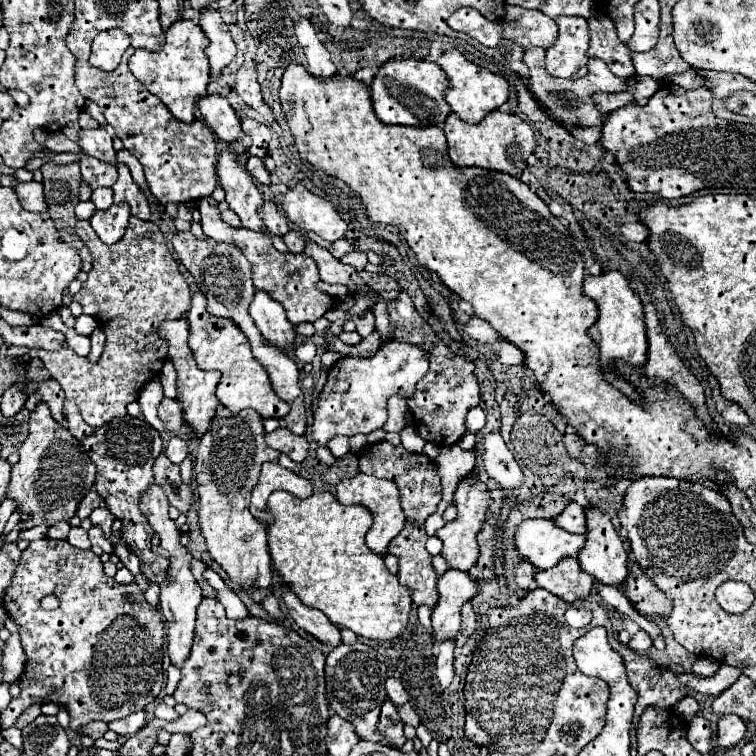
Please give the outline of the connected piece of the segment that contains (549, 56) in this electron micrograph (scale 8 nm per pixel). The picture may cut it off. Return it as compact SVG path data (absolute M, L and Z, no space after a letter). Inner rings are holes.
M558 16L558 40L546 52L546 70L556 78L588 74L588 22L580 16Z

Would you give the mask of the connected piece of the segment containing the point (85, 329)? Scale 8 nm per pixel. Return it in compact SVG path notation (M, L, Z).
M81 314L78 318L76 318L74 329L78 334L88 337L98 326L99 324L96 318Z

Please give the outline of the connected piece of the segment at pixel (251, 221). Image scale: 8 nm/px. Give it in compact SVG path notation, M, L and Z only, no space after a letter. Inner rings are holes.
M240 142L226 144L218 154L218 178L226 192L226 202L238 214L244 228L262 230L262 218L258 206L262 204L262 194L246 170L248 152Z

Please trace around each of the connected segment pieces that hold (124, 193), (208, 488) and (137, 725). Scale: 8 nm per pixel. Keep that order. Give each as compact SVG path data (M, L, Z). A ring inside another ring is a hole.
M118 164L118 182L112 186L114 202L128 202L134 216L150 220L150 206L144 196L144 190L132 180L132 174L126 164Z
M220 406L208 432L200 438L194 458L194 482L200 496L198 518L208 552L232 582L256 588L250 596L258 604L272 588L272 564L266 548L266 524L256 520L248 510L250 492L258 480L262 462L274 462L280 456L278 450L272 450L264 442L266 432L262 422L264 418L252 410L234 416L228 408Z
M140 710L140 712L132 712L132 716L126 716L122 720L114 720L108 724L110 730L118 732L120 736L132 736L136 734L140 728L144 728L144 724L148 722L148 712Z

